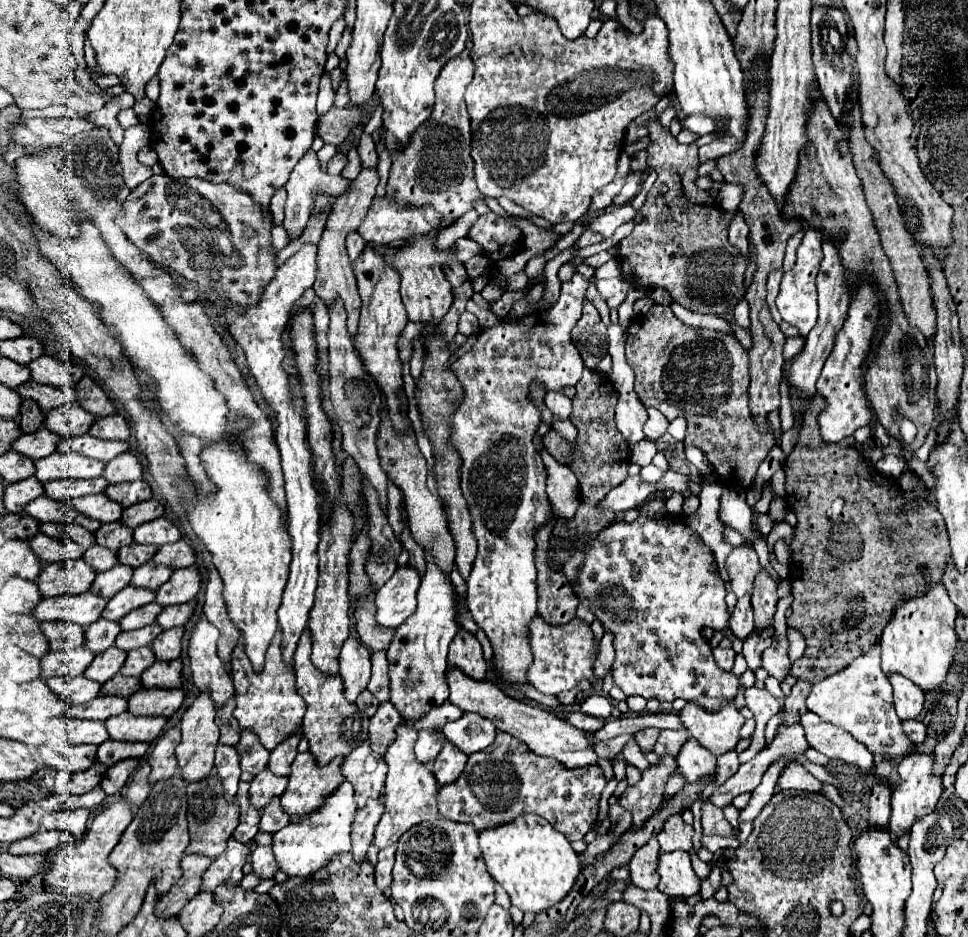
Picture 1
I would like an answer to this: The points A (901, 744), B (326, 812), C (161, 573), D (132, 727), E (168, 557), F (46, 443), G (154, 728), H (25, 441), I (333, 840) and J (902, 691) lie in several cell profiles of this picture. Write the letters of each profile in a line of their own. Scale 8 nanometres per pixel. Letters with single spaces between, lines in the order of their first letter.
A
B I
C
D G
E
F H
J

